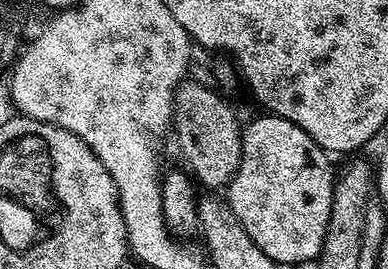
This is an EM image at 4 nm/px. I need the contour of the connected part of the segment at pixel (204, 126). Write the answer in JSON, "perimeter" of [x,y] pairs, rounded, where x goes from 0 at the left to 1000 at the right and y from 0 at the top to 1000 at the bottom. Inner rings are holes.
{"perimeter":[[[479,297],[448,338],[443,483],[459,494],[459,543],[479,584],[487,643],[523,695],[590,695],[624,591],[624,487],[603,409],[531,320]],[[490,613],[490,617],[487,617]],[[521,677],[523,680],[521,680]]]}

